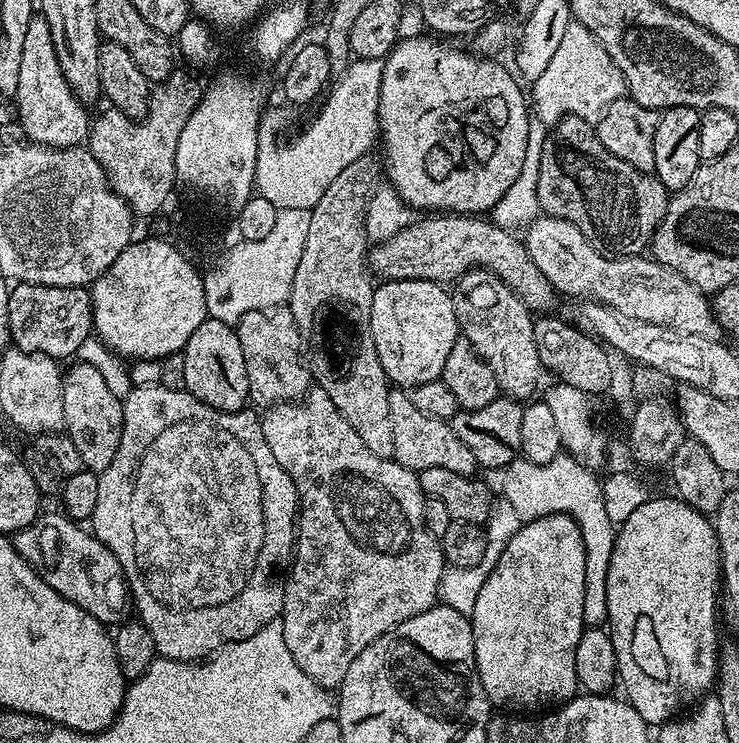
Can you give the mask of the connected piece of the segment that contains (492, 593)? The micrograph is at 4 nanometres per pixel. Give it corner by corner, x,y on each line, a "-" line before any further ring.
555,512
521,523
518,534
502,545
494,570
482,582
482,590
478,590
478,602
474,602
470,617
476,669
497,709
512,714
540,714
553,706
567,704
578,695
574,650
578,650
578,638
582,638
586,627
582,614
585,602
586,546
574,518
567,512

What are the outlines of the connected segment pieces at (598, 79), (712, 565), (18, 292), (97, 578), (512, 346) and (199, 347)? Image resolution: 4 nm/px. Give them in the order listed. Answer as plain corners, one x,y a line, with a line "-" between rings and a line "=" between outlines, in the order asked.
572,21
566,26
566,31
562,34
562,39
558,42
553,57
550,58
547,66
541,69
539,78
533,81
531,88
533,90
532,92
530,90
530,102
533,115
541,118
549,128
564,116
582,118
583,121
590,121
594,126
610,104
621,99
627,93
624,76
607,54
605,47
592,31
576,21
=
672,494
670,496
653,495
644,501
624,524
619,525
616,533
614,554
610,554
610,570
606,574
606,610
608,611
607,627
610,629
616,651
616,674
619,687
621,689
624,687
623,695
628,703
634,706
634,710
642,714
646,723
650,726
667,724
669,720
679,717
689,706
695,705
701,698
709,695
716,683
716,659
722,643
721,637
716,637
716,615
719,612
721,615
722,612
722,573
720,547
713,521
=
16,284
8,294
8,325
12,335
12,344
23,352
37,352
51,356
57,362
64,362
67,356
75,357
82,342
93,335
92,294
87,287
59,288
41,284
=
45,511
35,524
26,526
20,532
15,533
14,543
18,554
49,586
58,590
58,594
62,594
62,598
74,602
82,610
89,612
99,624
116,626
127,621
130,616
128,614
128,608
130,612
130,593
128,581
124,578
124,571
118,558
114,558
111,550
87,527
81,526
75,520
69,520
59,511
56,512
=
474,268
451,285
454,302
454,318
460,327
460,335
470,338
470,346
494,370
501,393
512,400
528,402
533,399
540,384
542,369
538,358
538,346
534,346
534,316
524,303
485,268
=
211,318
204,320
202,326
198,326
194,334
190,334
190,342
186,342
183,354
186,362
186,391
191,396
219,412
239,412
249,403
246,358
242,358
242,346
233,325

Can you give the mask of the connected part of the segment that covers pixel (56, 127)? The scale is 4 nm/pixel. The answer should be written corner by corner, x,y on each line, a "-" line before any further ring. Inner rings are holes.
33,15
26,26
26,42
22,42
22,70
18,70
18,90
14,97
20,103
20,124
29,141
48,148
74,148
89,137
89,109
70,90
59,65
58,54
44,17

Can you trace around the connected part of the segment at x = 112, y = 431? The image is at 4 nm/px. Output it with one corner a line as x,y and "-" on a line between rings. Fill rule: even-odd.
76,362
72,369
62,376
63,431
72,439
85,469
97,474
106,470
118,454
118,442
122,442
124,429
124,405
121,397
110,394
102,374
92,364

